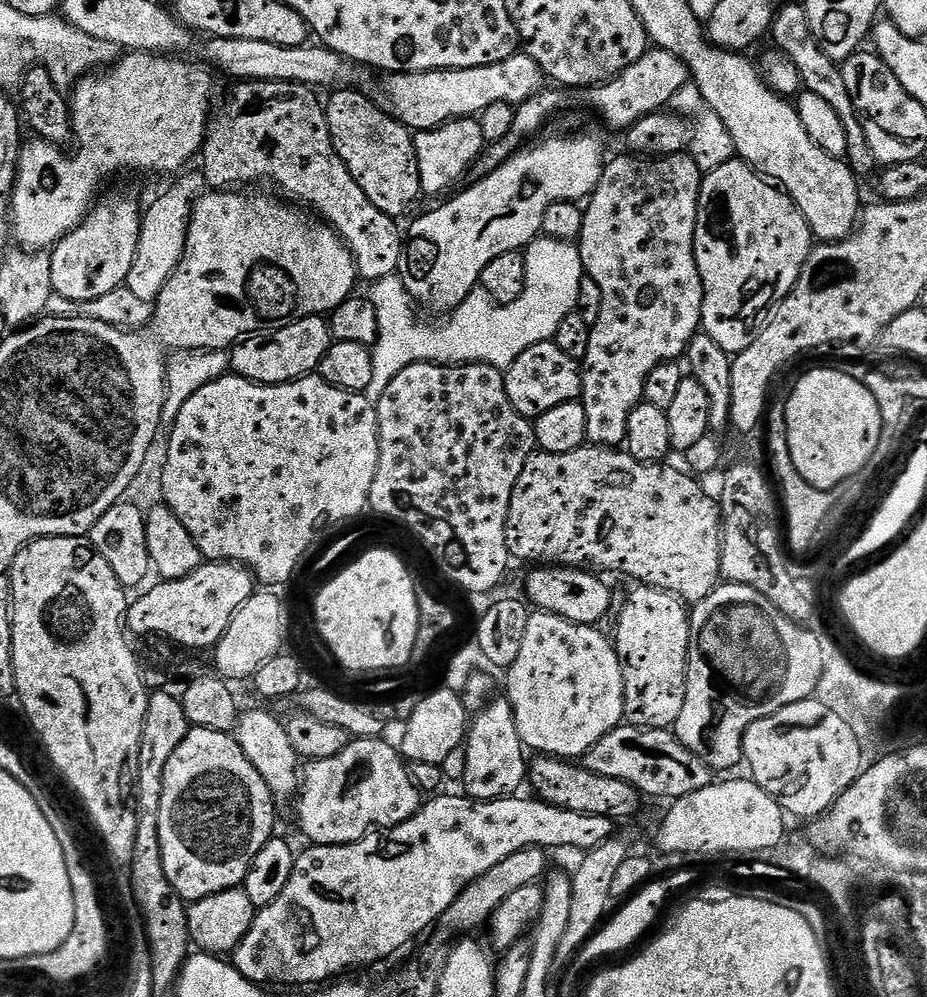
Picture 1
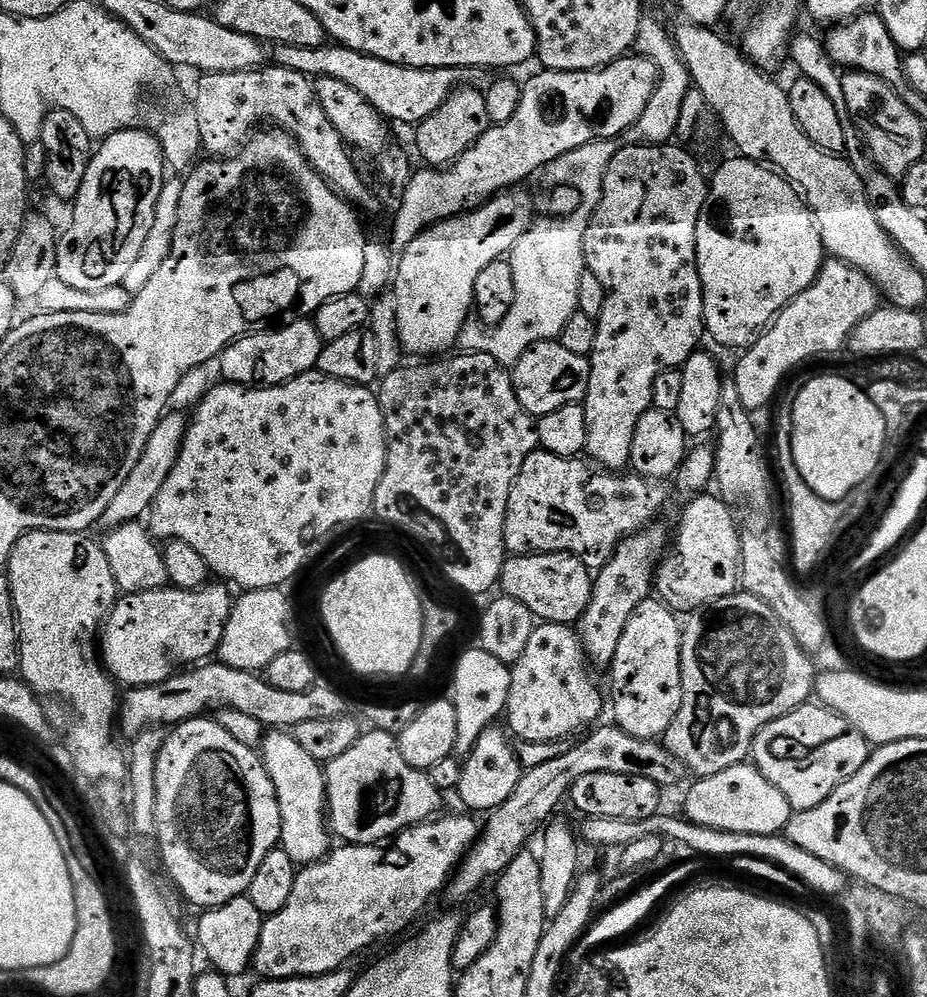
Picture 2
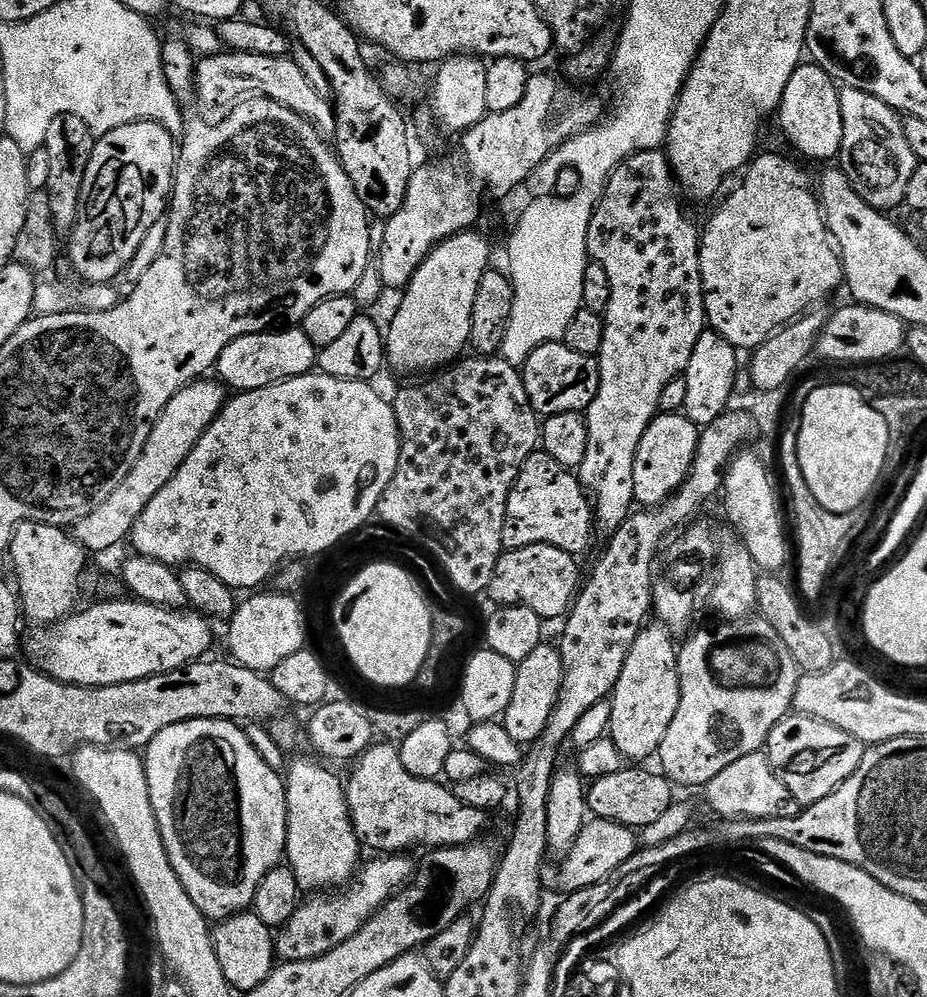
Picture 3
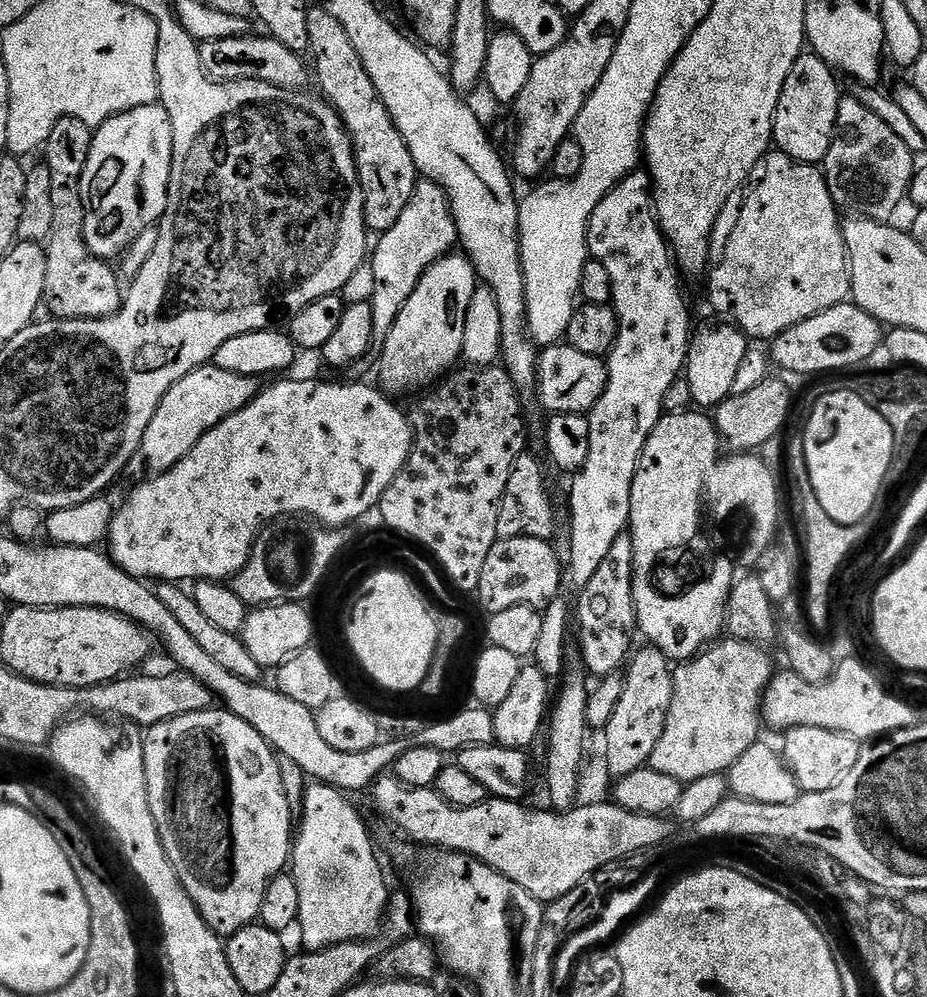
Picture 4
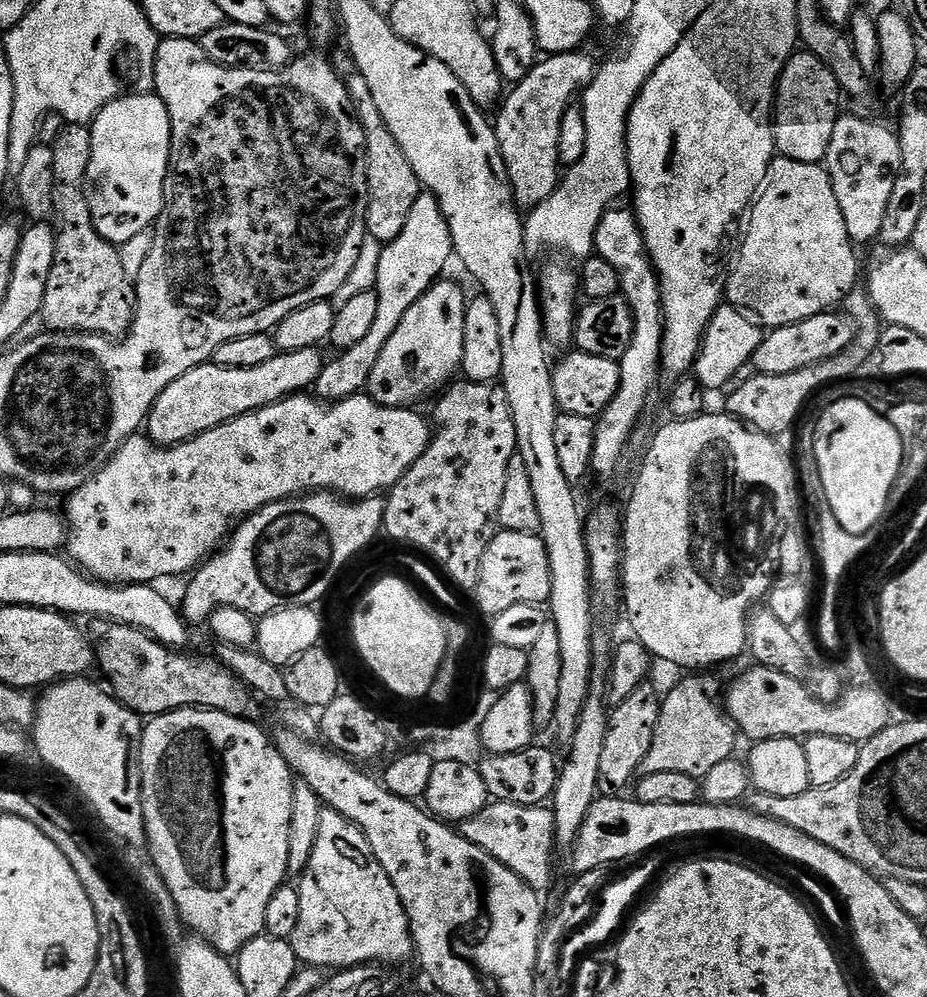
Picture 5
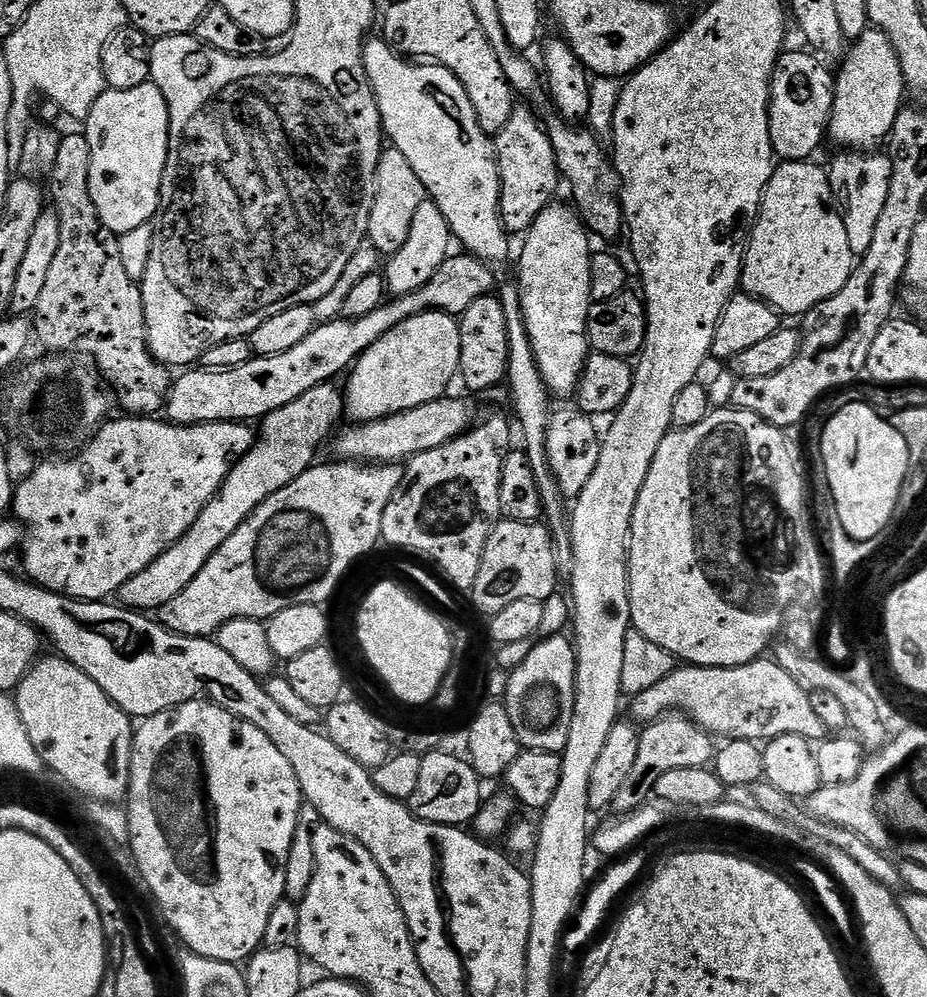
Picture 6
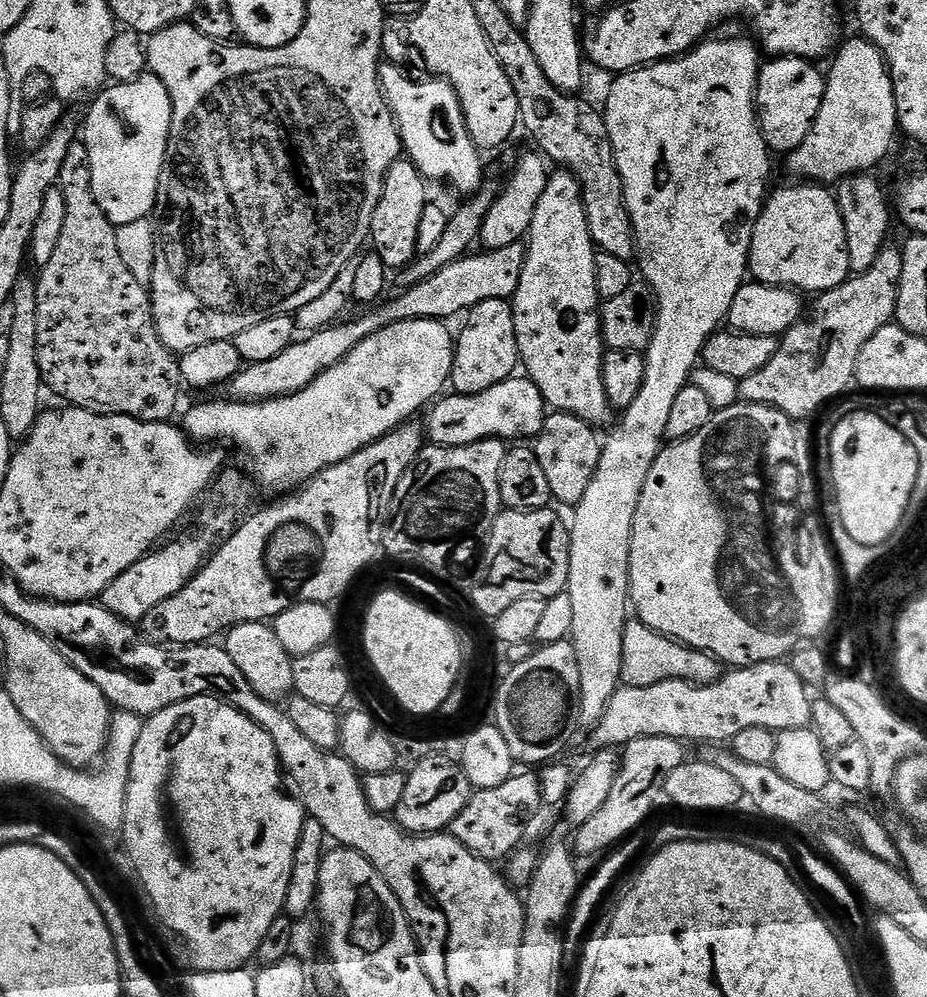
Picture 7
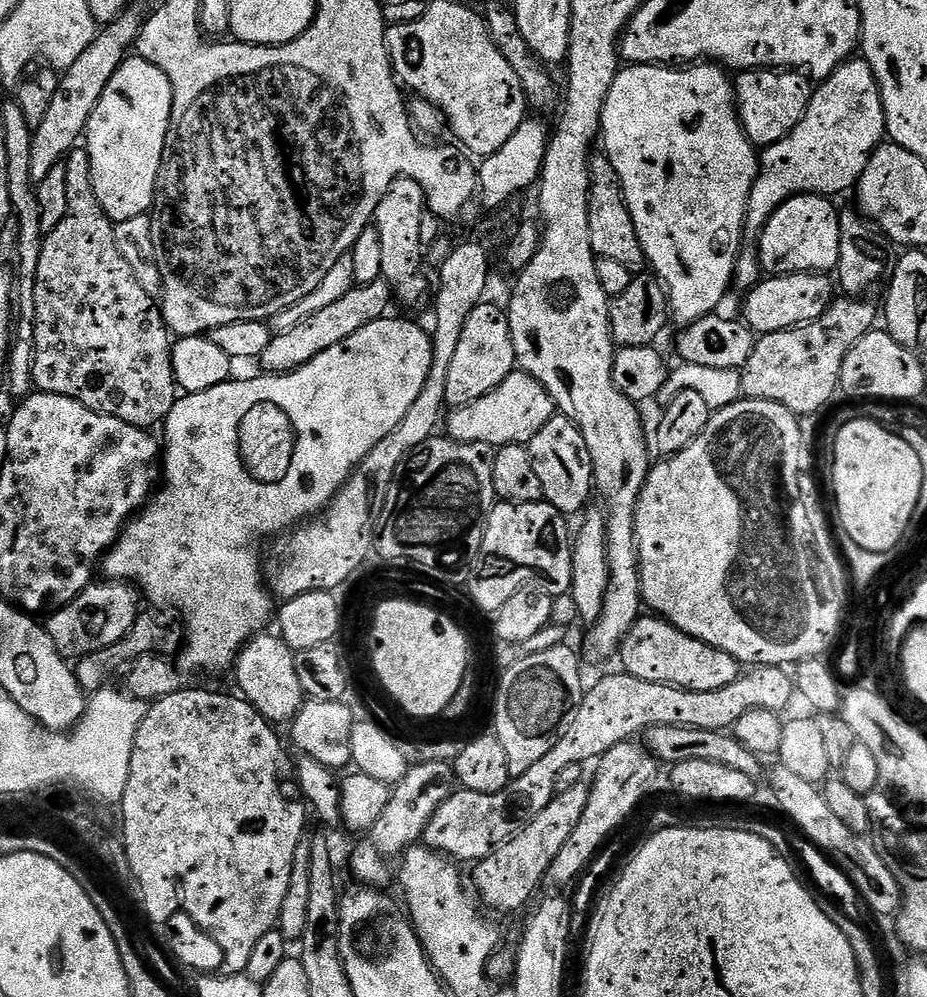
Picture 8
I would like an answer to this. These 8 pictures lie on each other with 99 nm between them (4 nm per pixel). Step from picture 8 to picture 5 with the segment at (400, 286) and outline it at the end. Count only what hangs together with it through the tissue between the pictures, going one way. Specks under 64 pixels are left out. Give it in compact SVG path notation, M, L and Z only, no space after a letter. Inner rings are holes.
M375 122L365 127L366 134L366 162L368 163L368 209L364 227L367 235L378 238L380 244L389 244L402 234L406 227L406 218L410 214L414 202L422 194L422 185L418 174L414 174L414 166L402 154L402 146L394 142L394 134L384 123Z

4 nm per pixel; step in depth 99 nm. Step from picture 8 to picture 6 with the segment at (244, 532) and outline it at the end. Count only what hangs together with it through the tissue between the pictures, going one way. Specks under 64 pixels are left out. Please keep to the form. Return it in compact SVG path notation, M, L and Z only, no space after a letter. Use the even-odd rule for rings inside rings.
M423 312L418 314L414 318L410 318L406 322L402 322L398 326L394 326L394 330L390 330L386 334L382 334L382 338L378 338L378 342L374 342L374 346L370 346L370 350L366 350L356 363L352 365L350 371L347 373L346 379L348 384L343 385L344 389L344 411L347 419L352 422L359 422L361 424L368 424L372 420L381 420L387 416L393 416L399 412L405 412L406 410L414 410L418 406L422 406L426 402L434 402L441 399L445 395L444 392L452 384L452 379L457 379L460 370L460 326L457 317L448 316L445 312Z

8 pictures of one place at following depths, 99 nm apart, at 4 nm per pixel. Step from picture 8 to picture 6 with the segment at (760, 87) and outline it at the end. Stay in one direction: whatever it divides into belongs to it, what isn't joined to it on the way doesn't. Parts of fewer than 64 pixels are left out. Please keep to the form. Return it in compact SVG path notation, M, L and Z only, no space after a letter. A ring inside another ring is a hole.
M785 51L776 63L776 69L772 75L772 93L768 99L768 125L770 126L770 142L772 151L781 161L808 160L820 148L820 143L828 136L828 123L832 117L834 106L834 94L836 82L833 73L828 73L824 64L819 64L813 53Z

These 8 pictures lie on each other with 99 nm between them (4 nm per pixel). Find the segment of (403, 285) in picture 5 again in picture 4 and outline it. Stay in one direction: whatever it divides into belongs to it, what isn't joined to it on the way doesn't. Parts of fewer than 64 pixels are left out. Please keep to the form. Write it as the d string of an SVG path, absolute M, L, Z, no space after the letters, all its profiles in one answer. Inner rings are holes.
M417 179L414 194L410 202L406 202L406 210L402 210L398 222L394 222L390 230L379 233L379 238L378 246L370 252L374 270L374 294L370 303L374 314L372 343L383 346L398 314L402 314L402 306L406 306L410 294L414 294L418 282L422 282L422 274L457 247L456 223L447 192L432 180Z

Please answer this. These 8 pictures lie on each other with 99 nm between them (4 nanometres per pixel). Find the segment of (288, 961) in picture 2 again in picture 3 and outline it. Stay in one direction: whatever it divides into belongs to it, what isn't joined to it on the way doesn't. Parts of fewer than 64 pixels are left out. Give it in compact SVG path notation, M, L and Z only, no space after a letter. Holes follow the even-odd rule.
M404 854L377 855L372 858L376 860L370 861L368 865L365 863L355 873L347 886L339 890L321 890L301 899L299 906L292 911L292 916L275 937L277 957L281 961L318 958L334 950L334 946L342 946L346 938L354 938L364 923L413 879L414 864L406 857Z

